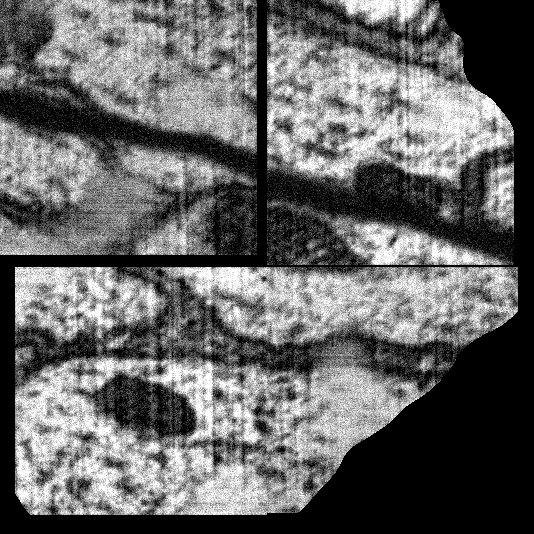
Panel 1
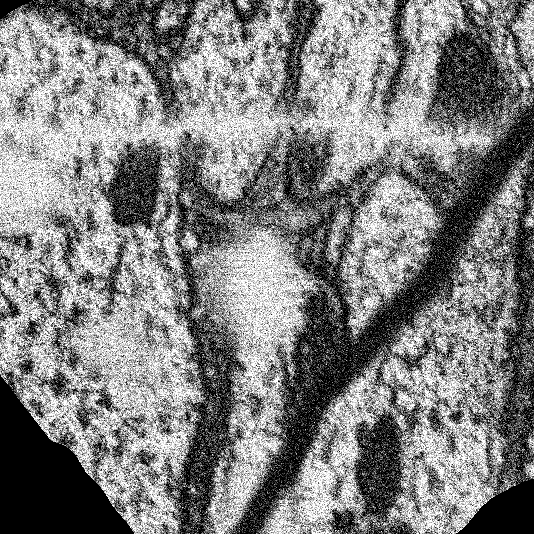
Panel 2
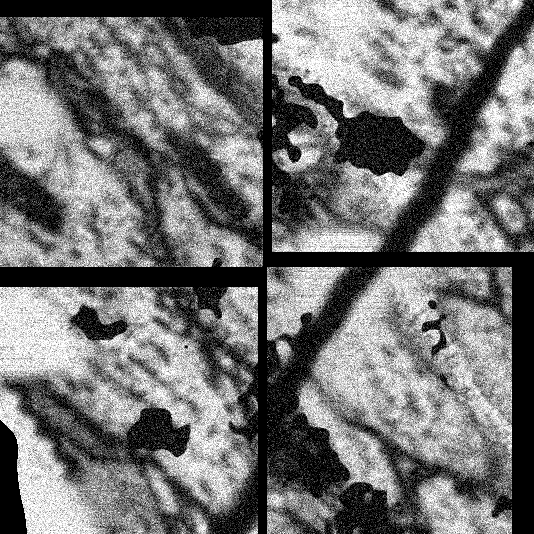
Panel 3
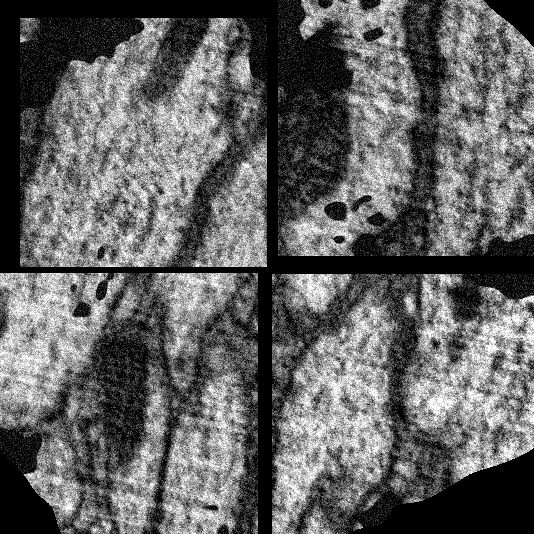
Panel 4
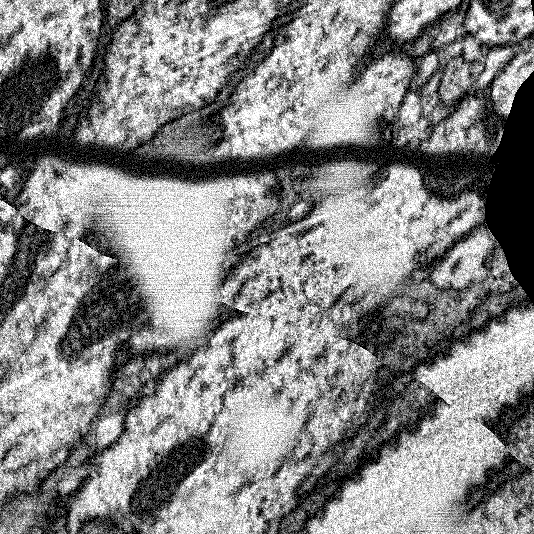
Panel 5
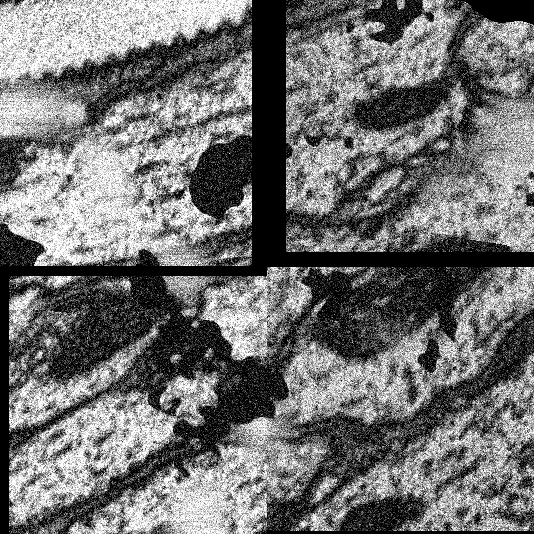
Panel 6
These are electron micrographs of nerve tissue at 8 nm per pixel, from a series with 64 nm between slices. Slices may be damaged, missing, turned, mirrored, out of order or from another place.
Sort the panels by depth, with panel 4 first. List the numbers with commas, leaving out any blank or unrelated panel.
4, 6, 1, 5, 2, 3

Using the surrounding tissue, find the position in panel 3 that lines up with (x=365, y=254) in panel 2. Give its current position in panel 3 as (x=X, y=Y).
(x=273, y=293)

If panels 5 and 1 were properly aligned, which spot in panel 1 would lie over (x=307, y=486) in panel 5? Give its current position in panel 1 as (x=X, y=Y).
(x=362, y=53)

